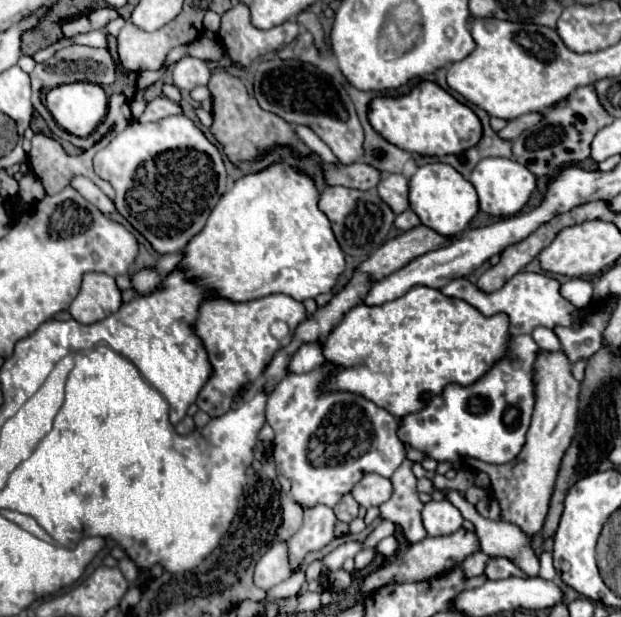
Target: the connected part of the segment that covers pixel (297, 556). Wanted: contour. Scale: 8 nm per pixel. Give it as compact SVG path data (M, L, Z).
M316 505L312 509L306 509L304 525L292 539L288 539L292 565L298 567L304 561L306 553L326 547L336 537L334 525L336 525L336 515L330 507Z

